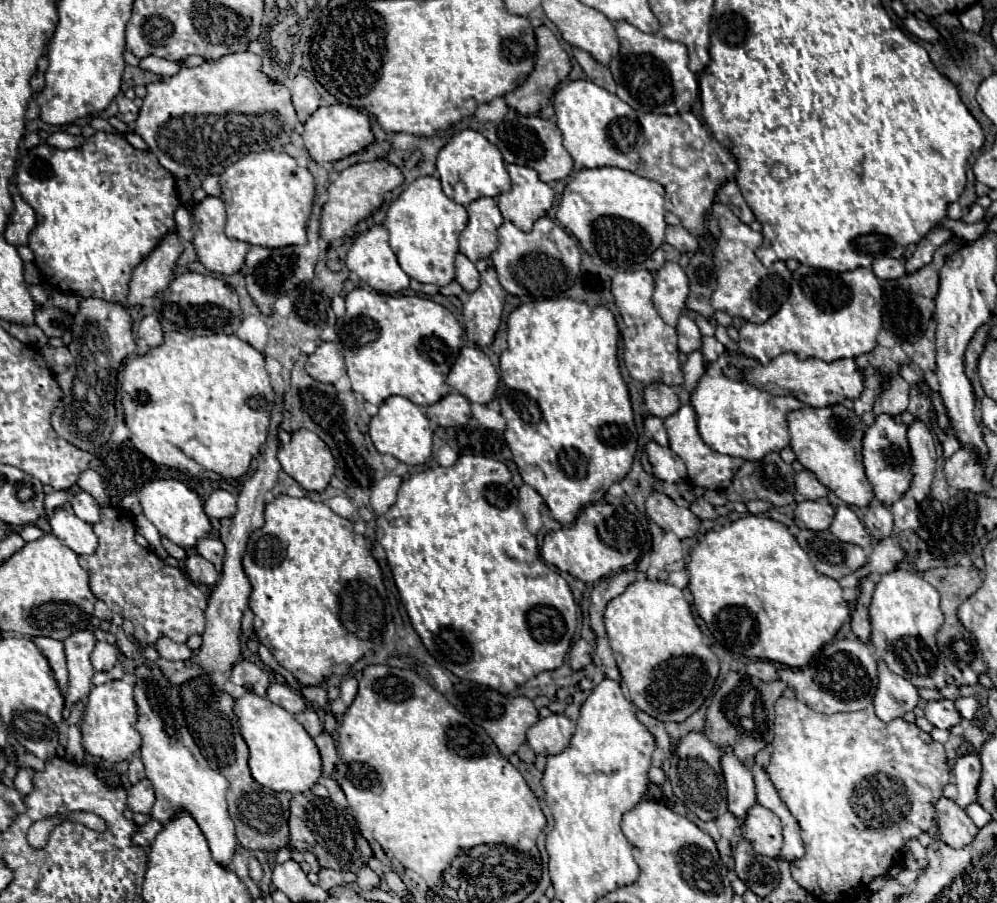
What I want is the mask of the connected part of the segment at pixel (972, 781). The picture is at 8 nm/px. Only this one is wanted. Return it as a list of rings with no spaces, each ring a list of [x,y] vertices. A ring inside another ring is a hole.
[[[968,753],[956,761],[954,783],[958,787],[956,803],[966,809],[976,801],[976,789],[980,783],[980,757],[976,753]]]

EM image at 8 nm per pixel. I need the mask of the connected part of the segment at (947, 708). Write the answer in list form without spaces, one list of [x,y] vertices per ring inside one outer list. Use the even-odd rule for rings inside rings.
[[[948,699],[928,701],[924,713],[926,713],[926,719],[938,729],[950,729],[950,727],[958,725],[962,719],[954,701],[948,701]]]

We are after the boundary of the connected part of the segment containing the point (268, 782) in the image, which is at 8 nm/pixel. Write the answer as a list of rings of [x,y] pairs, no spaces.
[[[246,691],[236,699],[234,711],[238,713],[242,737],[250,749],[250,773],[260,785],[272,791],[304,793],[318,783],[322,777],[318,747],[292,713],[252,691]]]

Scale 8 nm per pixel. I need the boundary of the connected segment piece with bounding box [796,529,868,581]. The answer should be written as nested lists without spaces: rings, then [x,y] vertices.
[[[800,529],[796,539],[812,559],[816,571],[836,581],[854,573],[868,561],[866,553],[858,545],[844,543],[836,539],[830,531]]]

